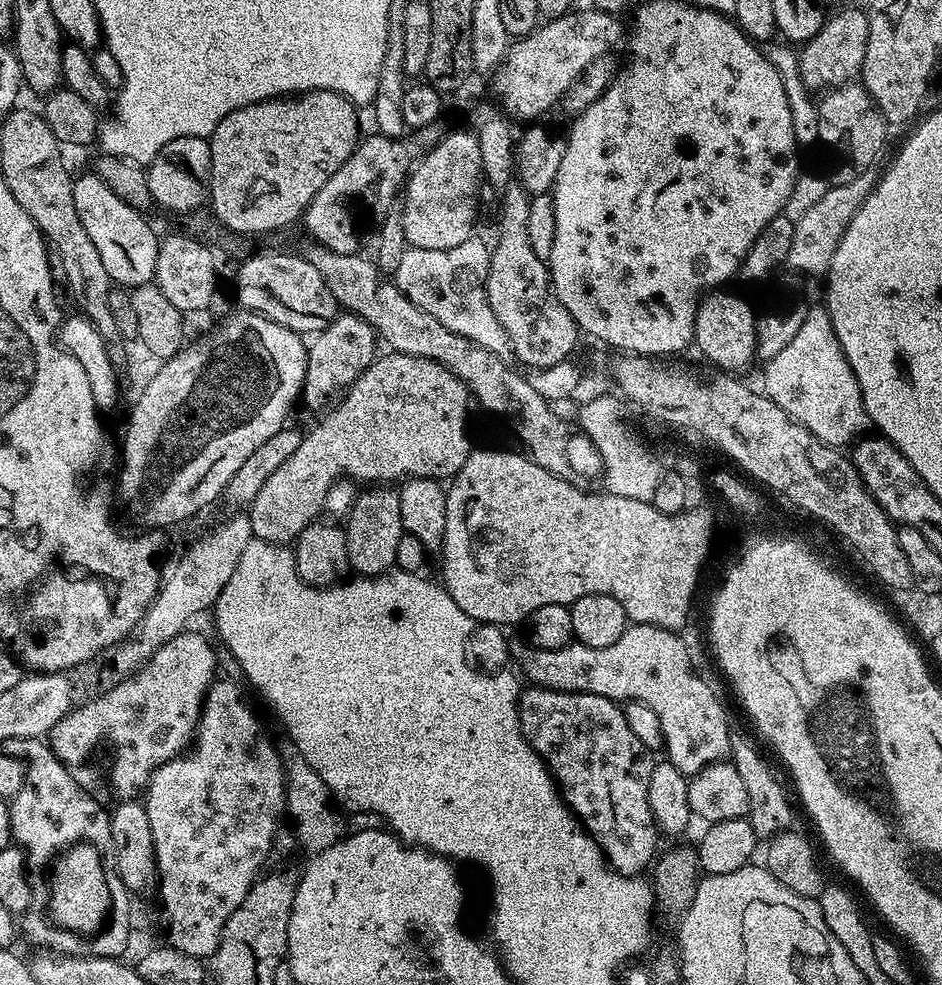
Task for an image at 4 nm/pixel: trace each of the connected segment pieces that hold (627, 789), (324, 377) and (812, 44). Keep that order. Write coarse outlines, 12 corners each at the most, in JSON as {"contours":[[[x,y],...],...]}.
{"contours":[[[528,686],[518,718],[623,876],[658,855],[654,756],[623,707]],[[337,315],[307,345],[302,404],[320,408],[378,355],[361,316]],[[863,7],[829,15],[799,49],[807,89],[853,83],[870,38]]]}

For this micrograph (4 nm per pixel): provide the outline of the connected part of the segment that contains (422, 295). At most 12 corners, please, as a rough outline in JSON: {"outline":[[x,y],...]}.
{"outline":[[489,245],[408,246],[394,282],[446,330],[492,348]]}

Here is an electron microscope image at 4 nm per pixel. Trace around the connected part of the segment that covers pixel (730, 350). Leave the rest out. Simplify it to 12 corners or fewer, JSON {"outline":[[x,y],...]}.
{"outline":[[736,292],[696,306],[695,347],[724,374],[756,355],[757,313]]}

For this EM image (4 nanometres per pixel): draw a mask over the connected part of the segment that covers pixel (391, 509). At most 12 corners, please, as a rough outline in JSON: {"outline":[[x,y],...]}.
{"outline":[[357,493],[344,520],[349,569],[385,575],[404,535],[399,493]]}

